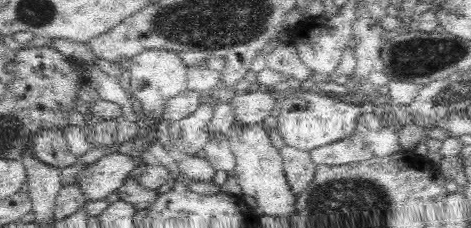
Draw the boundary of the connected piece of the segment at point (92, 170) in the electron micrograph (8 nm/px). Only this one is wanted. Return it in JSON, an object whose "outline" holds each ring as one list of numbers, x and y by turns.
{"outline":[[113,152,105,155,74,176,74,185,78,187,88,202,103,200,122,185,122,180,130,174,143,159,134,159]]}

